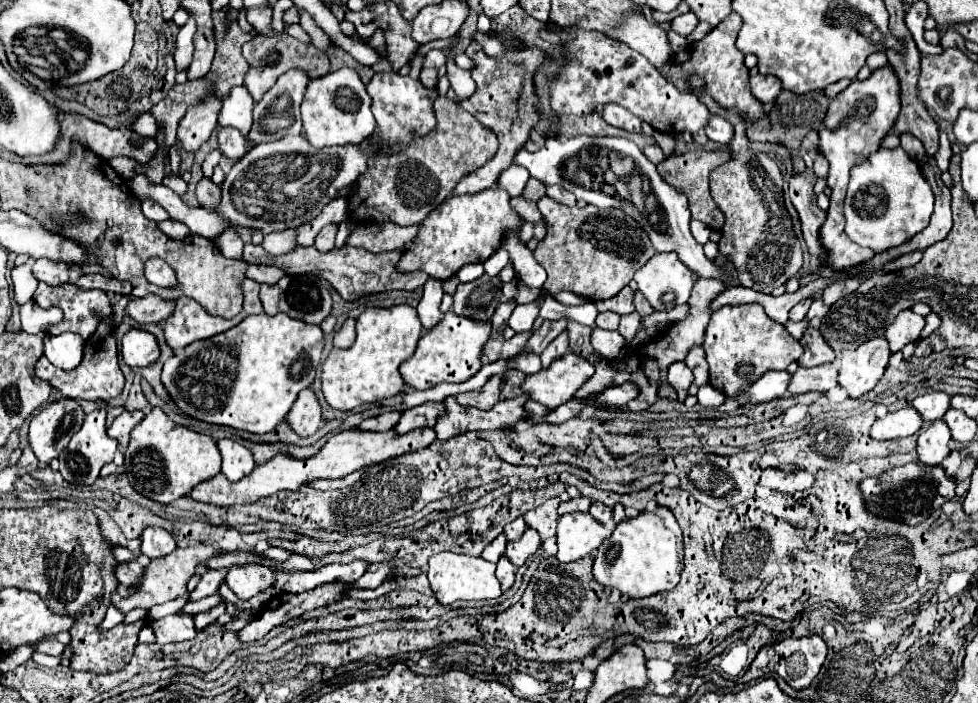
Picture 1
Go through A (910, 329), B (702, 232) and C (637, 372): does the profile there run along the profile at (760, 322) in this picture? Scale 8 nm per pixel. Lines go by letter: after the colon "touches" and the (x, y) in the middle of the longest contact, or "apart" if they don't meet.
A: apart
B: apart
C: touches (706, 327)

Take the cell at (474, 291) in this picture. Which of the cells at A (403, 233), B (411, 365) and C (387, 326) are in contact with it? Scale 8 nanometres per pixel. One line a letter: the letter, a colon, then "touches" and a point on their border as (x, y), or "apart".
A: apart
B: touches (469, 318)
C: apart

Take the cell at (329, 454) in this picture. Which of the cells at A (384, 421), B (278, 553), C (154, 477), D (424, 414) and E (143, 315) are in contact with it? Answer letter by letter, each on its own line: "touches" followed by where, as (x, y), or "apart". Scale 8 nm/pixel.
A: touches (374, 430)
B: apart
C: touches (202, 481)
D: touches (411, 430)
E: apart

